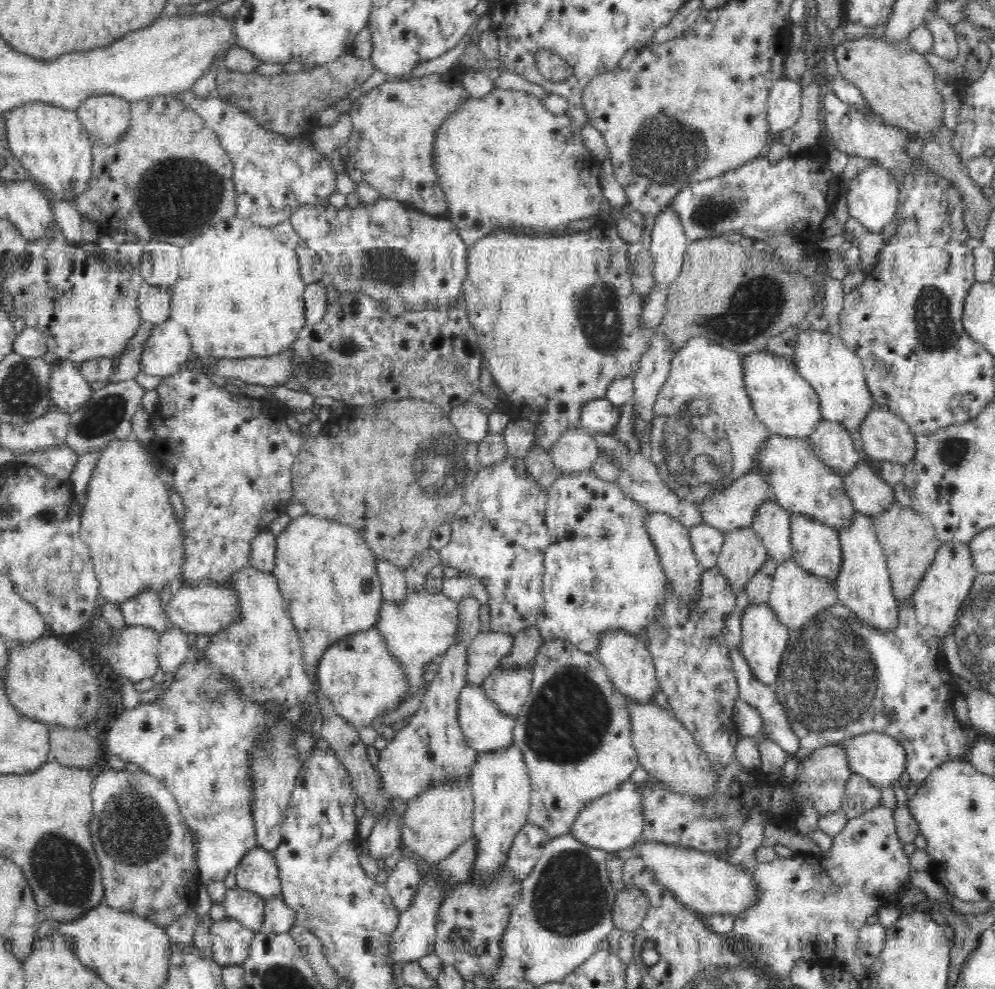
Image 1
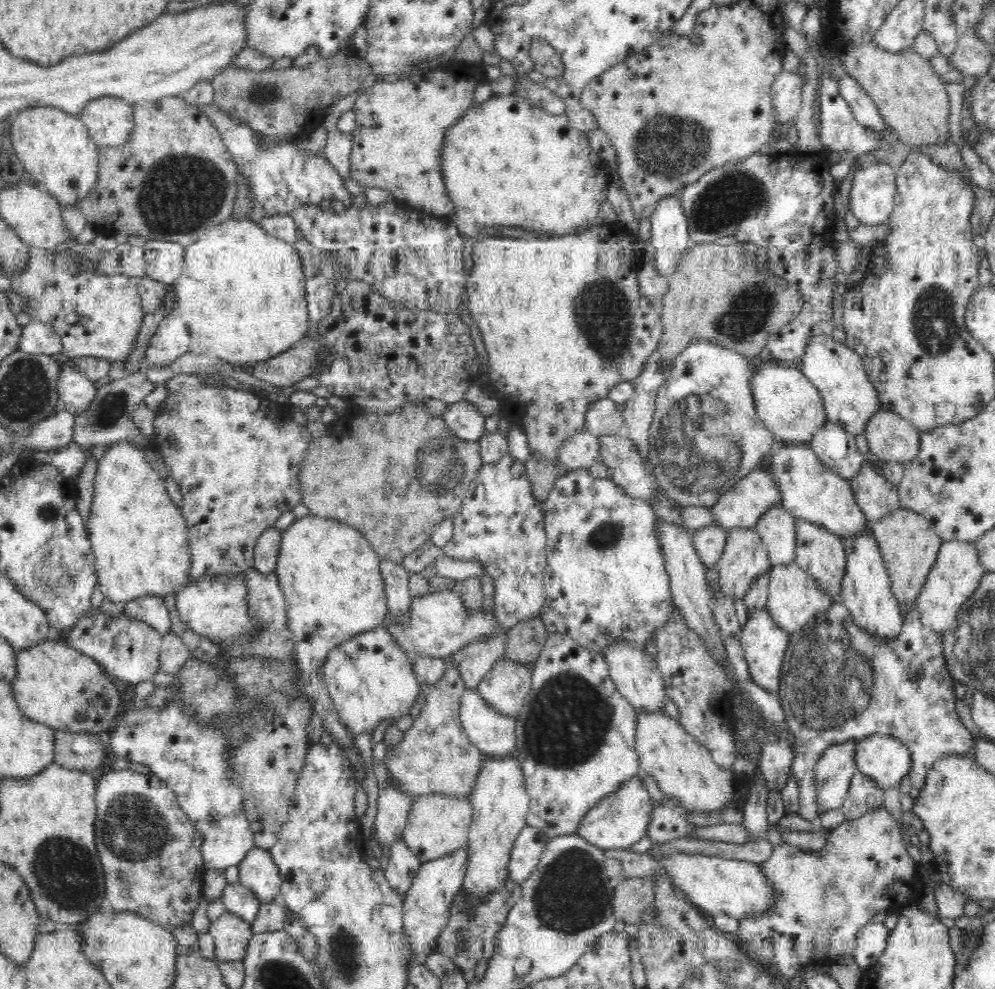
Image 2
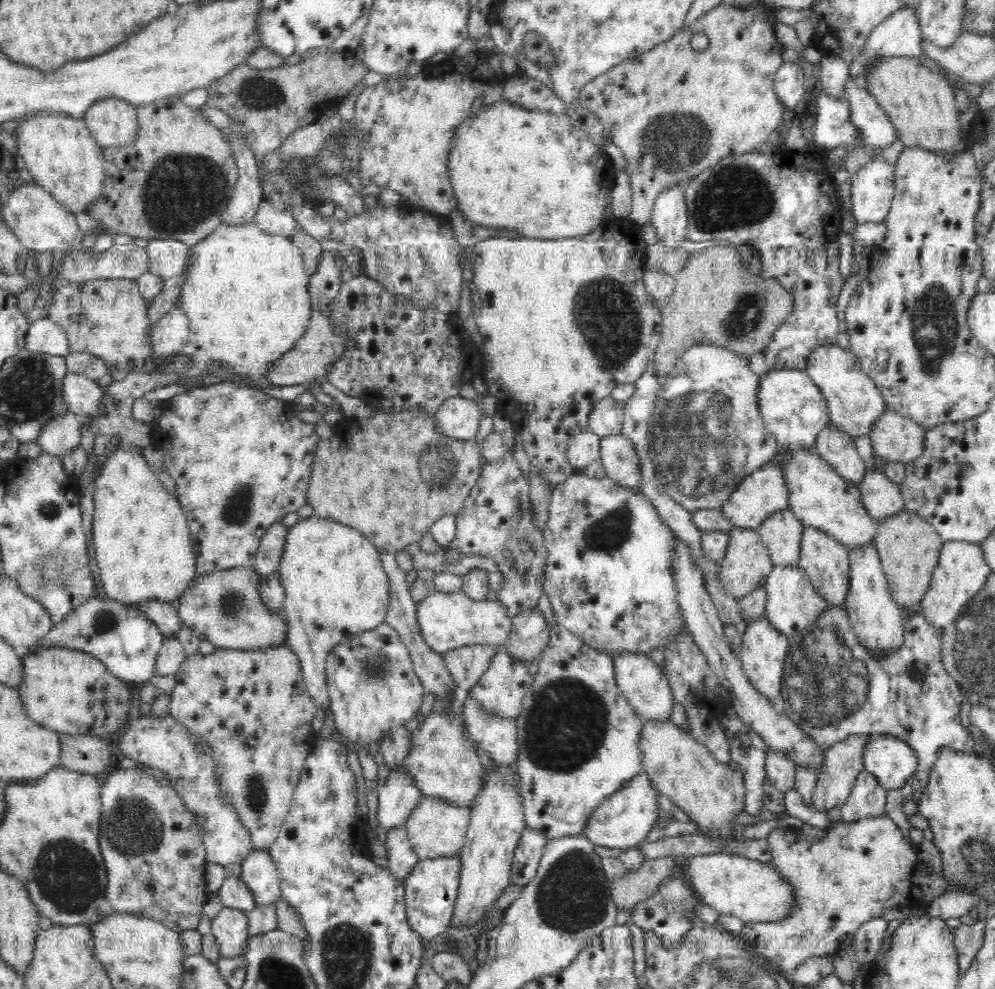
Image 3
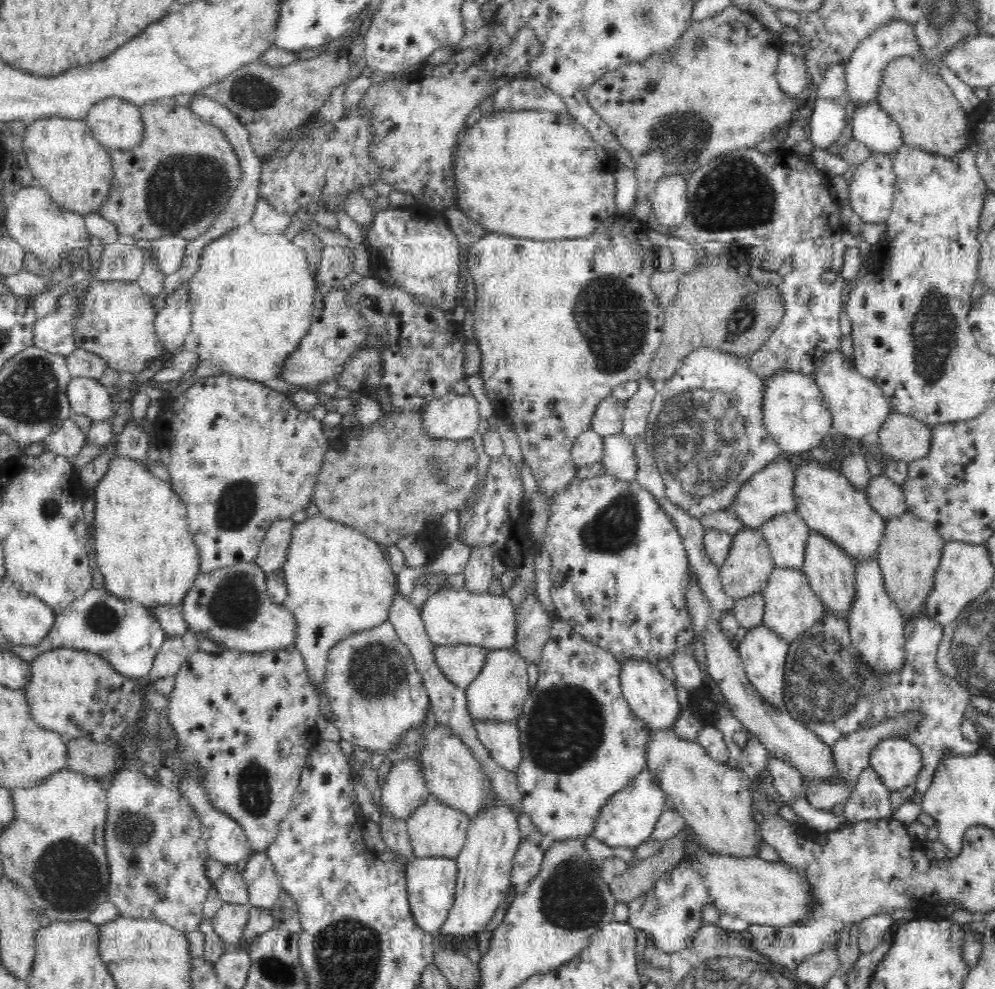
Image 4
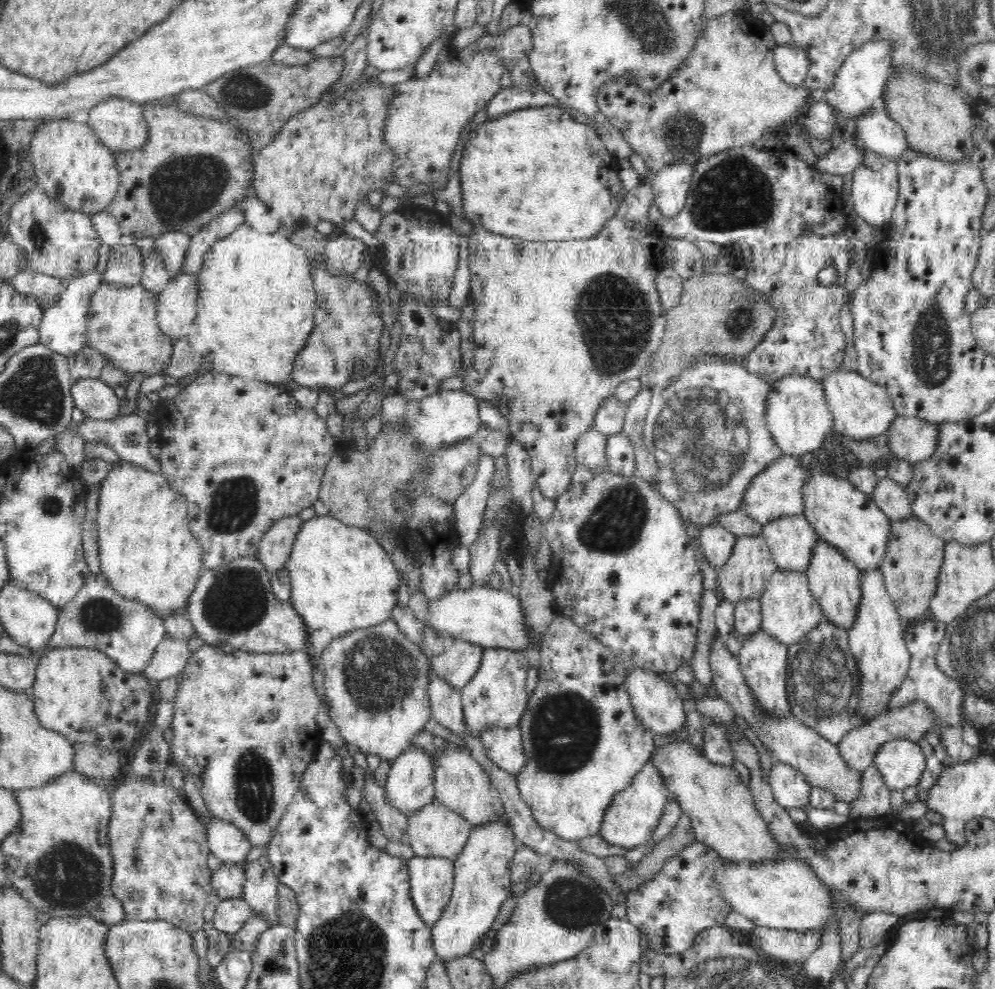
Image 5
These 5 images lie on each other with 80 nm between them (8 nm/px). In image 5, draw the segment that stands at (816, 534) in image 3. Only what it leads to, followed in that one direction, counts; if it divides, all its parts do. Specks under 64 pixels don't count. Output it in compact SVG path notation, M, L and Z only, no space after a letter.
M818 538L814 545L810 564L805 570L814 598L822 607L826 620L849 630L854 624L861 599L861 571L834 545Z

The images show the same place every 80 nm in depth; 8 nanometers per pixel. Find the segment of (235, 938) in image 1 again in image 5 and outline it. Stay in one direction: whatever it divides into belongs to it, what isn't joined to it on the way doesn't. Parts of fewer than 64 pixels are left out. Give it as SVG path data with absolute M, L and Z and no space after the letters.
M243 898L220 901L213 916L214 928L227 937L234 937L253 914L252 907Z

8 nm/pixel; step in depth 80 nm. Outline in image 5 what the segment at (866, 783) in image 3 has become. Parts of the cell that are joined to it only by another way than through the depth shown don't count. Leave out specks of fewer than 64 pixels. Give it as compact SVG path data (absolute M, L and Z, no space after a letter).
M871 765L862 772L860 796L850 804L850 819L878 819L890 814L890 791L876 766Z

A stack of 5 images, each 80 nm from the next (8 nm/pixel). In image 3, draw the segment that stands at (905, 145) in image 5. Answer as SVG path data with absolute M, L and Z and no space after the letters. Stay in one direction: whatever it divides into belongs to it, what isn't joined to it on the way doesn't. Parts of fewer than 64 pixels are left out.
M848 77L844 92L850 105L850 120L858 127L860 140L876 148L877 152L897 140L895 126L864 87Z

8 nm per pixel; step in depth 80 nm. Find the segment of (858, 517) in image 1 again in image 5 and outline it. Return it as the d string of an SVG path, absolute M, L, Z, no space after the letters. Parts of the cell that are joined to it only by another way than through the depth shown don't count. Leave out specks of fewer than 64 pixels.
M879 569L861 571L861 599L854 624L849 628L849 649L858 661L858 672L862 674L859 714L867 720L865 725L888 711L892 692L898 690L906 678L911 654L904 629L905 623L887 593L882 573Z

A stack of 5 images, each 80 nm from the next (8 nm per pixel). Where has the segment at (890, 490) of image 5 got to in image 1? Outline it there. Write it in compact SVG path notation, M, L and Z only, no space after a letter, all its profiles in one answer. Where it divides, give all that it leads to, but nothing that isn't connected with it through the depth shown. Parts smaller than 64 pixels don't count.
M866 461L859 462L842 480L858 513L872 517L896 502L893 485L876 475Z

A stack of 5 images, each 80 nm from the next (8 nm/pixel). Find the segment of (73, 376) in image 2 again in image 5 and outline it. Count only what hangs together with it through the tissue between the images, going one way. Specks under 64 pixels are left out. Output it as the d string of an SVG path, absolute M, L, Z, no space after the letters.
M80 379L76 382L72 382L71 395L74 406L78 408L78 410L81 410L88 418L112 420L118 417L120 399L116 397L114 388L108 386L100 379Z

